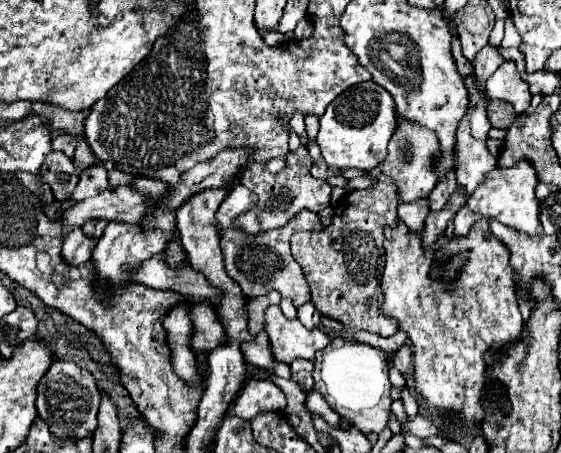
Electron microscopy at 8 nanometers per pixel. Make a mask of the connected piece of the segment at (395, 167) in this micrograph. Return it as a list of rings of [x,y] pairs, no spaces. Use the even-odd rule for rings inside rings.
[[[407,120],[397,122],[397,130],[393,134],[393,140],[389,142],[387,160],[379,164],[379,170],[395,180],[395,186],[399,188],[401,204],[409,204],[409,202],[427,198],[431,194],[431,190],[435,188],[437,176],[431,172],[431,156],[433,156],[433,152],[437,152],[437,148],[439,148],[437,138],[427,128],[421,128]]]

